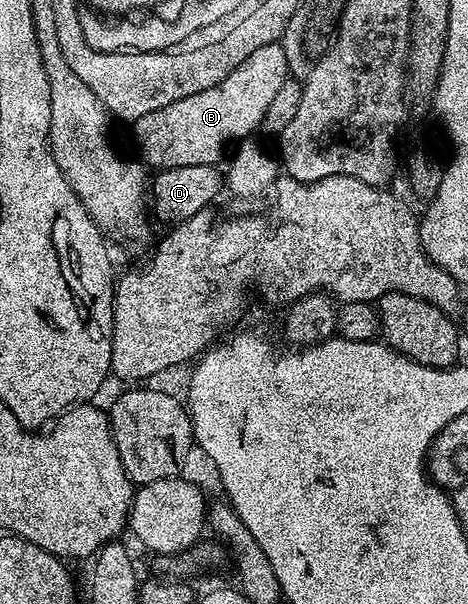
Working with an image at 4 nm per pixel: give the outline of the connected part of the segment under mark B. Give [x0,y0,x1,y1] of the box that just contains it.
[134,43,288,170]

